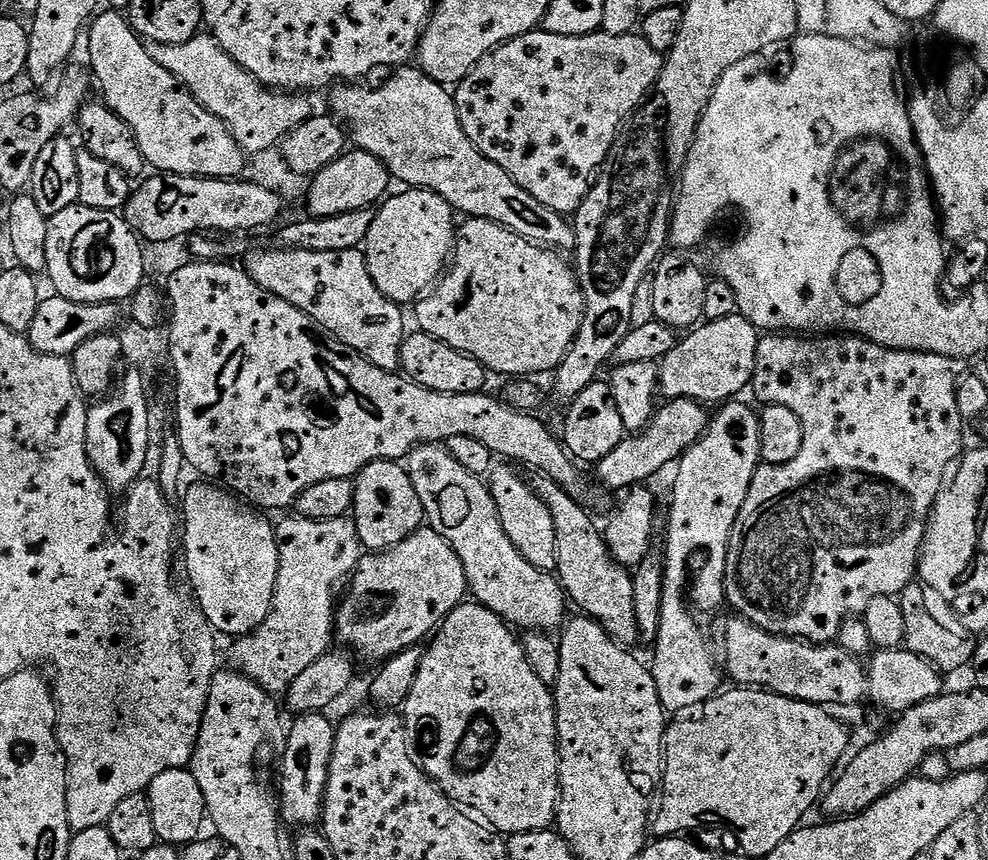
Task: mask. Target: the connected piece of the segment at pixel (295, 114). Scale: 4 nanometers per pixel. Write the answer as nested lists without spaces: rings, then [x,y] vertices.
[[[197,34],[181,44],[148,44],[148,53],[158,66],[166,66],[170,74],[179,78],[190,95],[210,114],[214,114],[232,131],[245,153],[253,154],[275,148],[289,132],[306,122],[314,114],[307,95],[266,87],[254,74],[250,74],[211,34]]]

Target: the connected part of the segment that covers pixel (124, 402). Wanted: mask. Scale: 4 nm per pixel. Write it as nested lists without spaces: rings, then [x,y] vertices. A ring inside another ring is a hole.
[[[128,370],[125,376],[123,373],[123,375],[119,377],[118,383],[107,396],[97,399],[88,409],[88,417],[86,418],[86,454],[90,458],[92,468],[99,474],[100,481],[103,482],[105,488],[112,494],[116,494],[116,492],[120,492],[120,494],[127,493],[128,489],[145,475],[144,467],[148,464],[148,447],[152,444],[152,412],[148,409],[148,388],[144,385],[144,378],[146,378],[146,376],[143,371]]]

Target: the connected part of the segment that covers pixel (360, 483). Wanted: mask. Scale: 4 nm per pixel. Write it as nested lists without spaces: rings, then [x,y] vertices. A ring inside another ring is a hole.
[[[394,460],[370,462],[354,478],[354,502],[351,515],[356,521],[358,538],[365,549],[382,552],[414,534],[425,523],[424,507],[410,482],[408,469],[403,463]]]

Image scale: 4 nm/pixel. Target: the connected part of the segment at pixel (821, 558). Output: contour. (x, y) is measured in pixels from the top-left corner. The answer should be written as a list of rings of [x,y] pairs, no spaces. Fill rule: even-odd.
[[[804,334],[761,335],[758,342],[758,358],[754,358],[750,392],[761,400],[761,405],[786,406],[786,410],[794,410],[794,414],[798,414],[802,422],[802,450],[798,450],[798,454],[785,464],[761,463],[750,482],[750,494],[746,494],[742,510],[738,510],[738,518],[730,534],[724,579],[724,598],[727,607],[732,607],[737,617],[746,619],[775,636],[795,636],[808,640],[811,644],[831,644],[839,637],[842,622],[863,617],[866,606],[870,606],[874,598],[899,597],[904,587],[917,579],[920,553],[924,547],[924,536],[928,533],[928,519],[932,517],[932,507],[936,505],[940,489],[949,475],[950,466],[959,461],[966,448],[966,421],[958,410],[956,397],[956,387],[966,372],[964,367],[966,364],[963,360],[955,360],[933,352],[894,350],[851,334],[828,334],[823,338],[809,338]],[[940,448],[952,449],[944,453]]]

